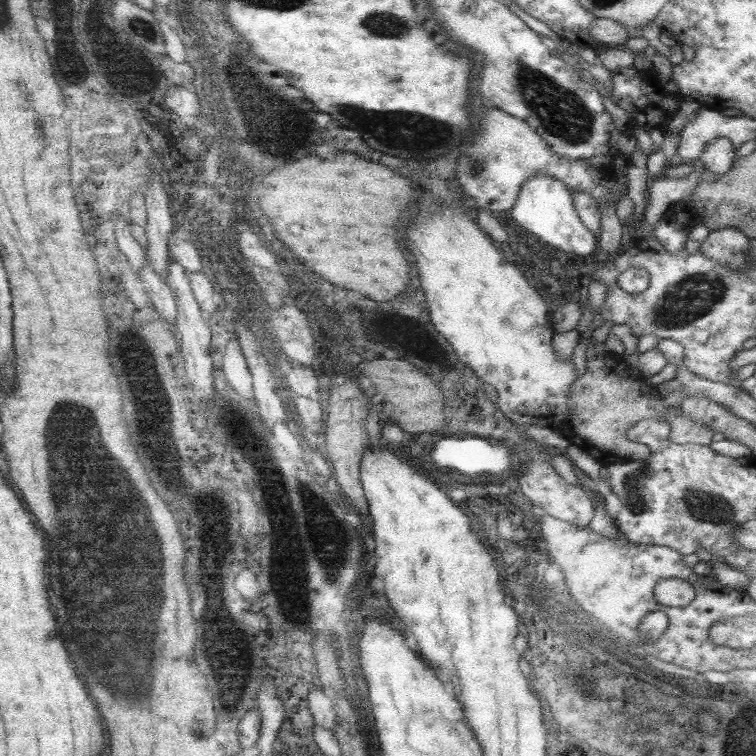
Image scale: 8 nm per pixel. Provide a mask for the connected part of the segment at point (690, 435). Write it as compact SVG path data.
M585 363L585 373L579 375L569 388L567 414L569 420L569 440L589 452L600 465L623 464L643 460L649 456L649 449L626 438L631 425L639 420L659 417L667 422L669 440L672 443L685 443L709 446L713 434L709 427L681 415L678 406L667 406L659 397L656 385L639 380L617 380L617 374L607 364Z

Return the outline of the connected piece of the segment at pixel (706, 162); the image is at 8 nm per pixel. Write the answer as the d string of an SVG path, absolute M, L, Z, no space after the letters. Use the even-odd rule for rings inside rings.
M719 138L708 143L697 160L703 164L706 172L719 177L731 169L736 156L734 151L726 138Z

